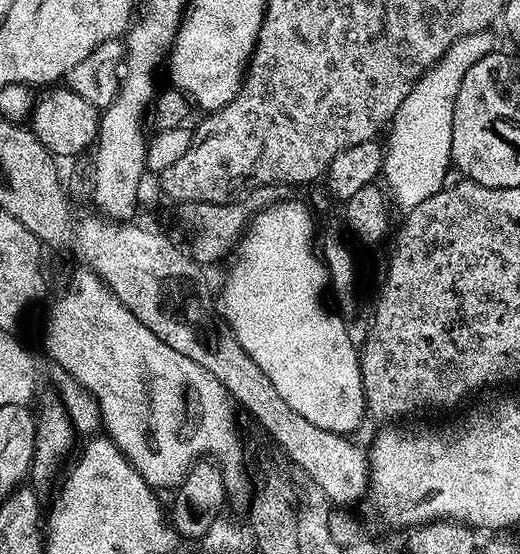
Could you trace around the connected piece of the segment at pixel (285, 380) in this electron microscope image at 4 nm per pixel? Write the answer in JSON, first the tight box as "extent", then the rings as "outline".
{"extent":[218,200,366,434],"outline":[[[288,200],[261,212],[259,209],[240,237],[231,260],[224,289],[218,292],[218,304],[223,319],[232,329],[232,337],[258,362],[258,370],[270,378],[274,390],[278,390],[290,410],[298,410],[306,422],[314,422],[322,430],[350,434],[366,412],[360,353],[357,345],[352,345],[352,336],[344,325],[345,317],[336,312],[335,316],[324,305],[324,287],[326,290],[330,284],[328,269],[317,249],[312,249],[312,216],[307,206]]]}

